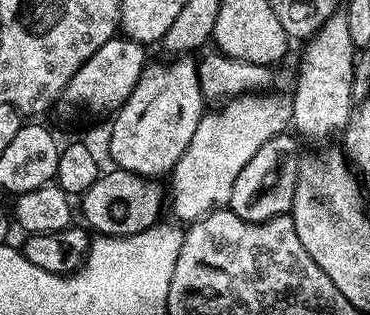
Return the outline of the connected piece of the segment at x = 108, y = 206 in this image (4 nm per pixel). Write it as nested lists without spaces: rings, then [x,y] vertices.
[[[119,167],[112,171],[102,171],[91,190],[79,197],[80,219],[82,216],[84,223],[99,236],[130,236],[154,227],[162,219],[161,208],[163,212],[163,196],[161,200],[161,188],[157,185],[160,183],[148,176],[124,172]]]

